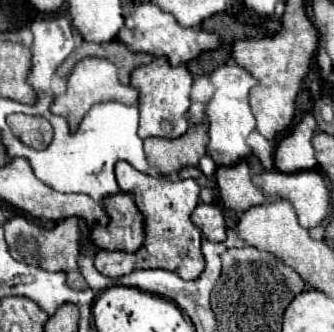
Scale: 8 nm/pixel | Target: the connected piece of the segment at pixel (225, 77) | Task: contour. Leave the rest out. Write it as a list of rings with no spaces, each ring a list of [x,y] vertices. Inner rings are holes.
[[[224,64],[224,66],[216,68],[210,74],[210,82],[214,84],[216,90],[214,90],[214,96],[206,104],[206,120],[210,126],[210,130],[208,130],[208,134],[210,134],[208,156],[216,162],[216,166],[234,166],[250,154],[246,138],[256,128],[256,120],[250,112],[248,92],[258,82],[254,80],[254,76],[250,76],[250,72],[246,72],[238,64]]]

